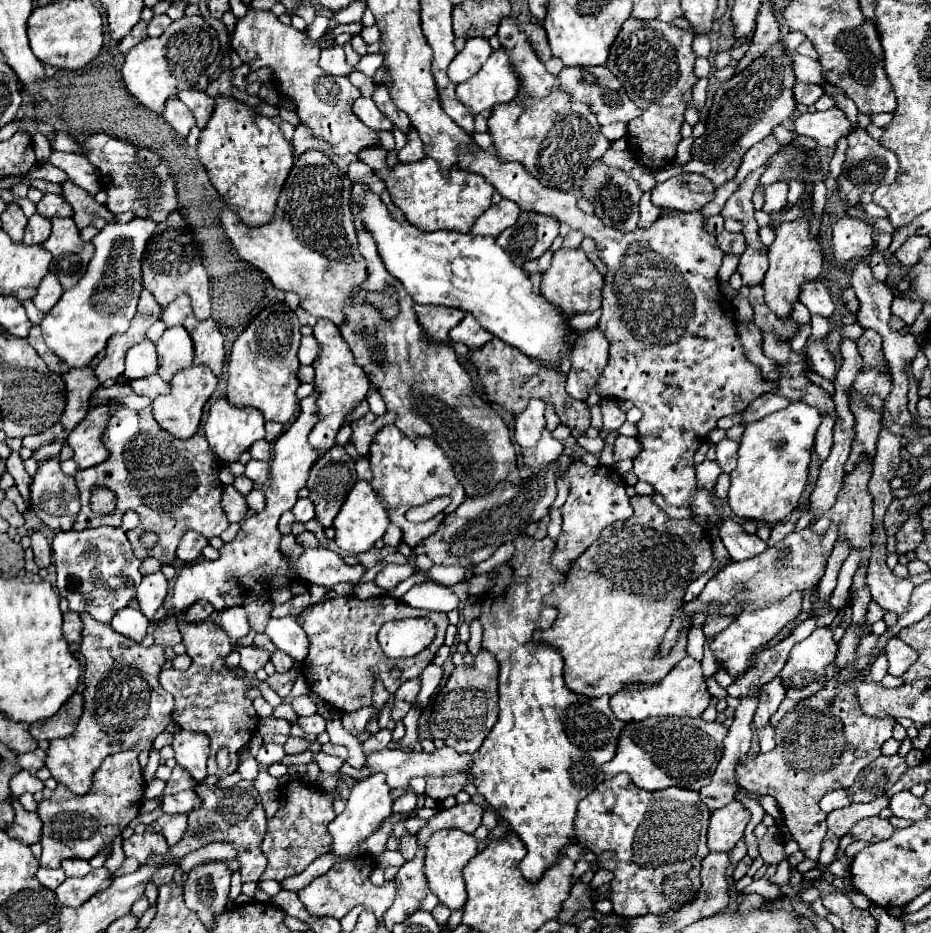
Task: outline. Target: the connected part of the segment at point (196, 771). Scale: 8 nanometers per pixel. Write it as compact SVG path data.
M178 731L174 735L172 749L176 753L176 763L184 767L196 781L208 777L206 761L210 755L210 741L206 735L192 731Z

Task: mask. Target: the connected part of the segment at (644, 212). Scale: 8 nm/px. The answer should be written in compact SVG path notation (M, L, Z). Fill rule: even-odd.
M644 193L640 199L640 223L638 223L638 227L650 227L660 217L660 213L662 213L662 209L652 205L650 193Z

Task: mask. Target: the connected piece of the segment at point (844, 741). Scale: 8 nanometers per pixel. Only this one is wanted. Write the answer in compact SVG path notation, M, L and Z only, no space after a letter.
M862 621L860 627L866 633L860 635L856 627L850 625L840 639L836 669L830 681L826 681L826 687L814 697L798 701L796 707L774 727L776 747L768 753L758 753L750 761L742 761L736 767L736 781L740 787L750 793L768 793L776 797L794 841L800 845L800 851L814 861L818 861L820 845L828 831L826 813L818 805L820 797L824 797L828 791L848 789L856 775L876 757L880 757L880 747L892 737L892 727L896 723L892 719L876 719L860 713L856 693L852 693L852 685L856 685L856 681L848 681L844 689L836 689L836 677L840 677L840 669L844 669L844 665L856 657L860 637L872 633L870 623Z

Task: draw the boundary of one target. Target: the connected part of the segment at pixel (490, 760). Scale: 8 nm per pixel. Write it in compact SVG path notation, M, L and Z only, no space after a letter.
M516 539L514 557L504 565L496 567L496 585L488 591L488 597L484 597L482 601L482 647L494 653L500 663L500 713L494 729L488 733L482 747L474 755L458 755L454 749L442 747L434 753L402 753L398 749L384 749L366 757L366 767L370 767L372 773L382 771L390 787L410 788L409 781L416 775L444 777L454 773L466 773L470 783L476 785L478 793L502 815L504 821L508 821L512 831L516 831L516 835L526 845L528 855L520 861L519 869L531 883L540 880L544 872L556 862L562 849L574 843L576 805L586 795L590 795L596 785L604 781L602 765L614 757L618 735L624 729L624 721L614 717L606 695L600 699L588 699L572 693L562 679L560 653L550 645L536 645L532 641L536 629L548 629L556 619L556 609L546 607L542 603L542 597L552 589L552 583L564 581L564 575L550 565L552 551L552 539Z

